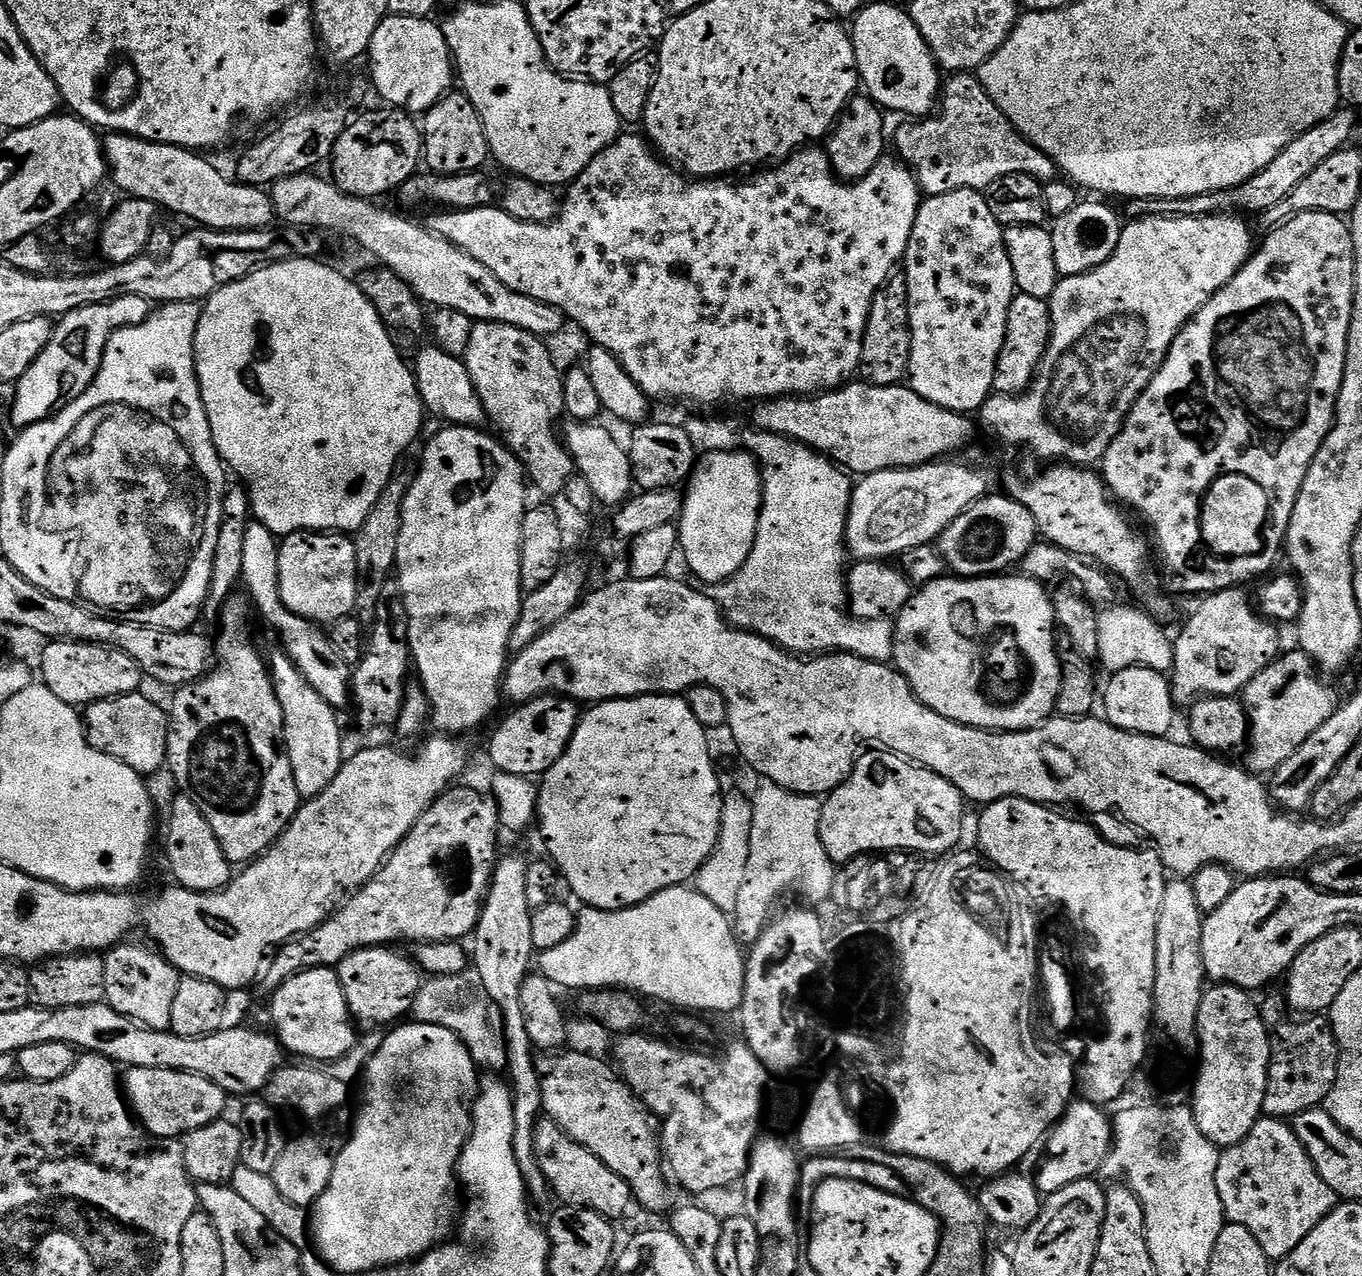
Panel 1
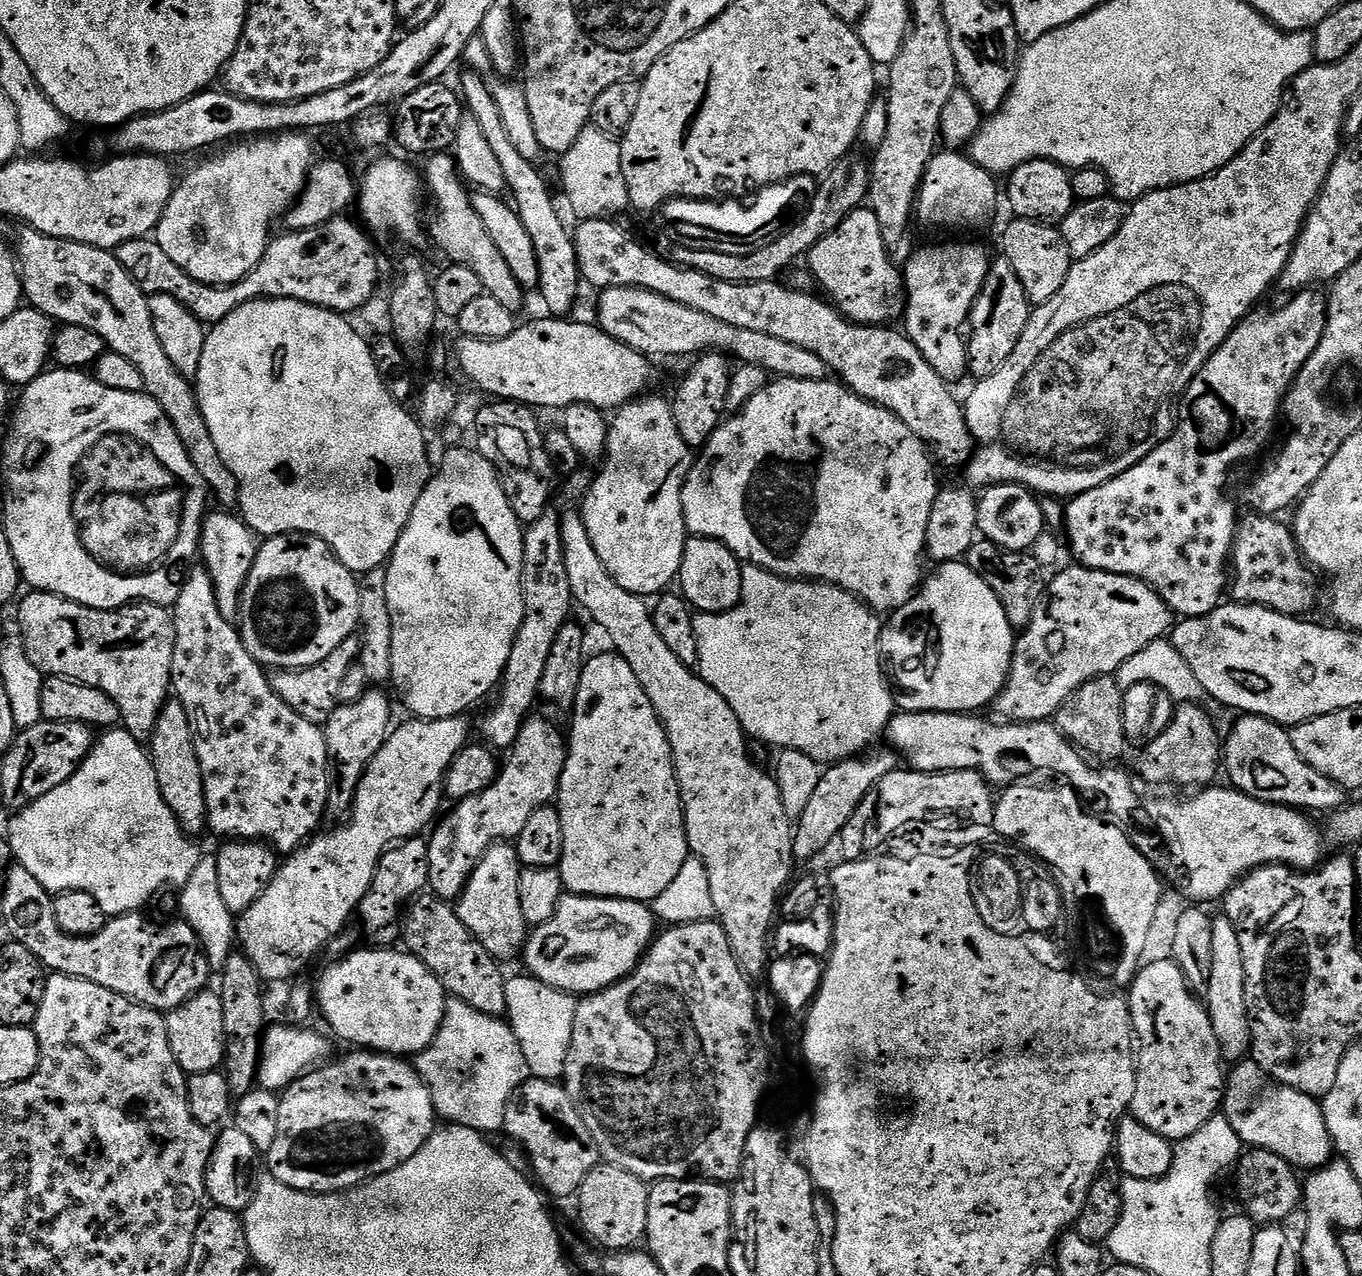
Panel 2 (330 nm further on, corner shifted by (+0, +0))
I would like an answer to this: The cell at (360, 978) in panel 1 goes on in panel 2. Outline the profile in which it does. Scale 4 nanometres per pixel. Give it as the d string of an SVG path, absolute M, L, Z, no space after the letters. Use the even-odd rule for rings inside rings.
M419 835L391 845L380 860L380 865L376 867L370 890L362 898L358 909L358 920L364 923L364 932L368 935L367 943L372 946L395 945L392 943L395 940L397 943L402 936L402 909L428 887L427 839Z

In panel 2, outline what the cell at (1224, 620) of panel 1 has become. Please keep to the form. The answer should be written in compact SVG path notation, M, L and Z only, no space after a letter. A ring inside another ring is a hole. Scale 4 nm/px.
M1199 704L1179 705L1179 707L1177 707L1175 711L1173 711L1172 719L1169 720L1168 725L1166 726L1166 730L1162 730L1162 734L1158 734L1158 738L1154 738L1148 744L1143 745L1141 752L1144 752L1144 753L1142 753L1140 756L1140 776L1142 779L1145 780L1146 783L1148 784L1177 784L1177 786L1180 788L1193 787L1192 789L1195 789L1197 786L1211 785L1213 781L1215 781L1212 779L1214 779L1216 776L1216 768L1218 772L1218 769L1221 767L1221 764L1222 764L1222 760L1221 760L1222 748L1221 748L1221 745L1218 743L1218 736L1216 740L1216 728L1214 725L1212 725L1211 718L1208 717L1207 714L1203 712L1204 710L1205 709L1201 707L1201 705Z

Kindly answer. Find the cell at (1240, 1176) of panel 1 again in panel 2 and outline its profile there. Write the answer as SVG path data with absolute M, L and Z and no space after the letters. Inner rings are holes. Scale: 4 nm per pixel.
M1265 1148L1248 1150L1241 1155L1234 1165L1236 1172L1236 1192L1240 1195L1243 1211L1257 1226L1276 1226L1292 1211L1302 1204L1302 1180L1297 1169L1286 1163L1278 1154L1268 1152Z

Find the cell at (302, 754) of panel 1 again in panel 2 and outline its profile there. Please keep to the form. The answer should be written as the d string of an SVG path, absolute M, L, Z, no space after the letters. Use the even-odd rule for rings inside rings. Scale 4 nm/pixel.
M228 510L215 511L209 511L204 517L204 525L200 528L198 556L202 561L202 567L208 571L214 582L218 610L222 614L222 618L235 621L240 614L240 595L246 586L246 578L254 566L258 540L252 529L244 523L239 515Z

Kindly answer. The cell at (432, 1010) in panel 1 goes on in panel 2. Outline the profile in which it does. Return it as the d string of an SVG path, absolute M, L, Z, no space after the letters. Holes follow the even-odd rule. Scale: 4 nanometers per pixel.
M455 998L445 1003L442 1026L434 1042L415 1057L414 1067L432 1092L437 1117L449 1125L473 1128L481 1134L503 1129L510 1098L530 1076L510 1025Z

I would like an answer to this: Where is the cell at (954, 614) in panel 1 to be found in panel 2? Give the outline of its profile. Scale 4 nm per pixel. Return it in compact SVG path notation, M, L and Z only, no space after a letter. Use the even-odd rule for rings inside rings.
M949 562L935 570L937 572L921 583L906 606L883 621L880 655L886 661L891 683L896 687L894 704L899 711L976 714L987 704L989 707L1007 684L1017 633L1006 618L1006 610L998 594L994 594L994 590L990 590L990 586L970 570L968 563Z

